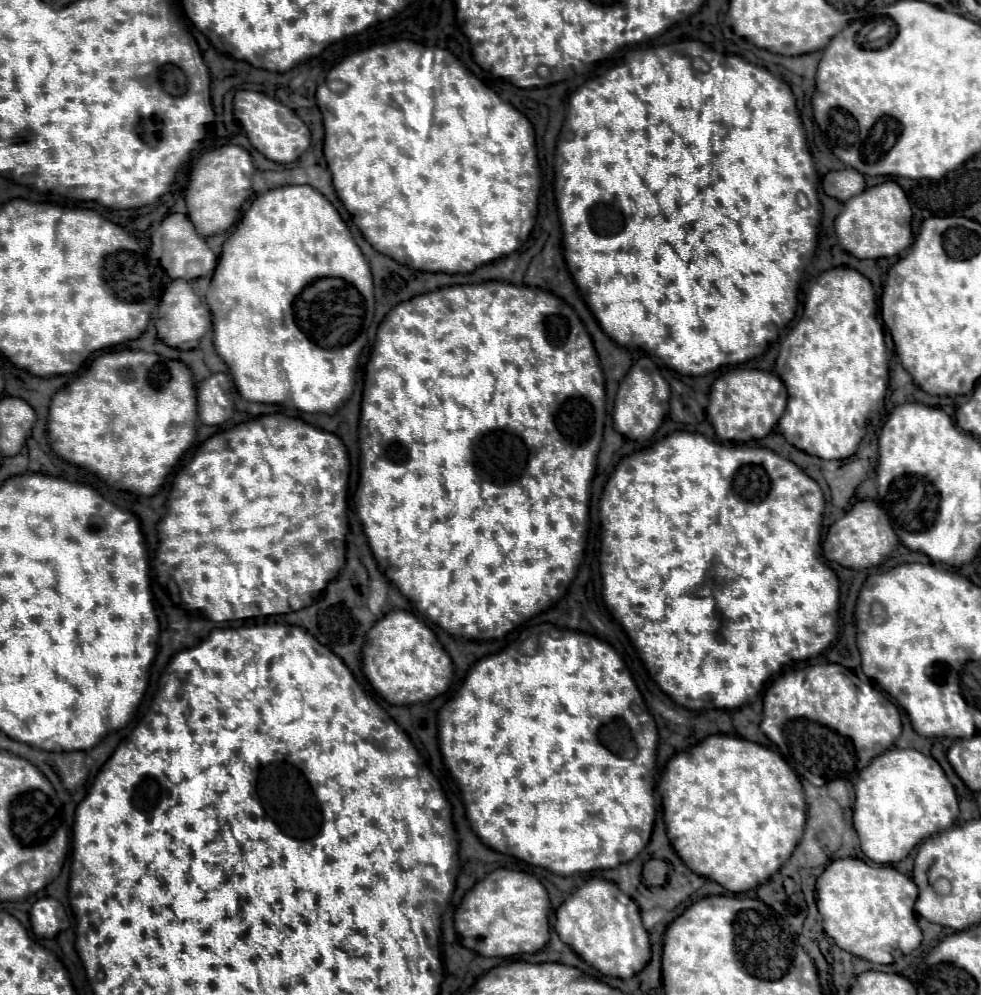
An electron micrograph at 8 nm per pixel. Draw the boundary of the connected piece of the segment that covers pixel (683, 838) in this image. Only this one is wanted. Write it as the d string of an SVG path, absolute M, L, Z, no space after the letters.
M710 735L690 751L674 755L658 785L668 839L686 867L720 883L732 893L764 885L788 861L806 823L802 785L788 763L774 750L734 735Z

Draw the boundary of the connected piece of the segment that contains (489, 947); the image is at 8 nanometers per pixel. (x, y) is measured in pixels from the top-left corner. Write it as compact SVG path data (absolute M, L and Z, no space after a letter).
M496 869L466 893L454 913L454 925L460 935L460 943L484 957L536 953L550 939L548 909L548 891L536 877L524 871Z

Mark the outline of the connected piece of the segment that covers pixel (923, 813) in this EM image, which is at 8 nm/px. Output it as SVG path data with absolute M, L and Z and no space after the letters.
M898 747L874 757L872 763L860 771L852 811L860 849L878 865L902 861L916 843L936 831L952 827L960 813L956 791L938 761L916 749Z

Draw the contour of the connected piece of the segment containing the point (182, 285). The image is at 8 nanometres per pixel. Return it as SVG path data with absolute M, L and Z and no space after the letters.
M176 279L164 291L162 301L160 301L156 315L154 315L154 323L156 323L158 337L168 347L184 351L184 349L196 349L198 347L202 335L212 327L212 315L210 315L208 305L194 293L192 285L184 279Z

